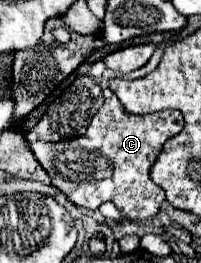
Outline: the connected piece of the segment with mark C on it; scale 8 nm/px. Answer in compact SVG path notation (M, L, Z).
M105 88L103 106L93 116L81 138L63 142L31 142L35 158L51 176L51 184L59 188L73 204L97 210L99 204L111 200L129 220L147 220L159 212L165 194L151 182L149 170L155 164L163 144L183 130L179 110L161 110L145 116L125 114L117 96Z

